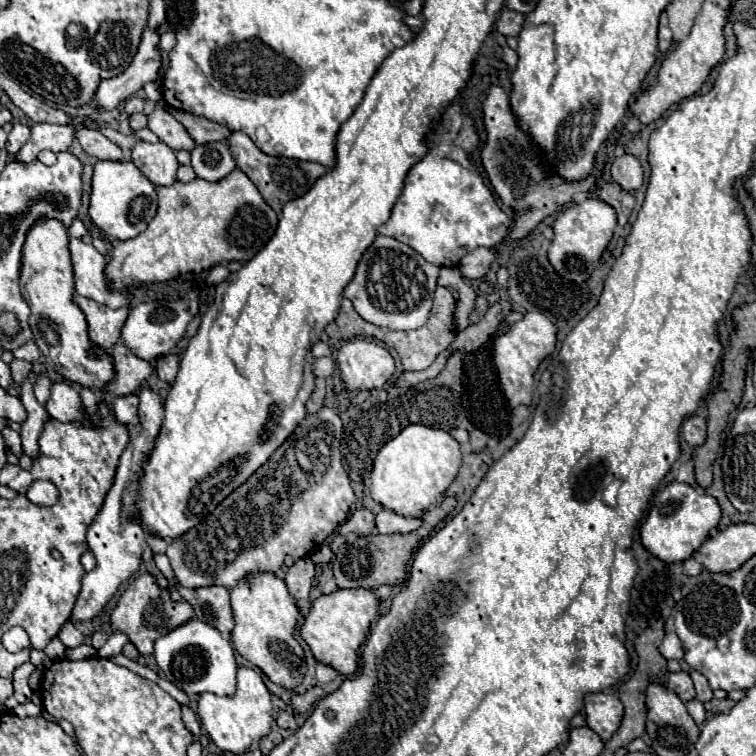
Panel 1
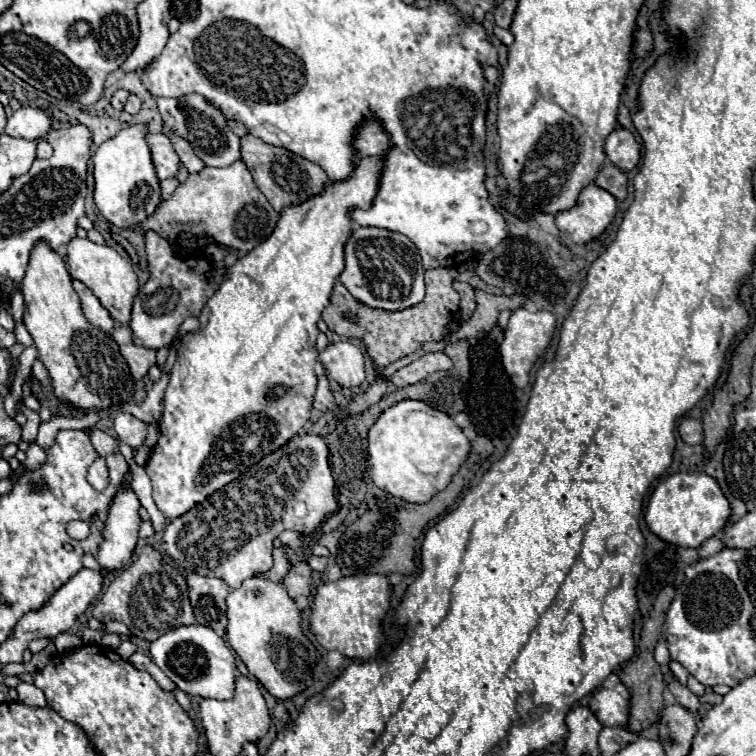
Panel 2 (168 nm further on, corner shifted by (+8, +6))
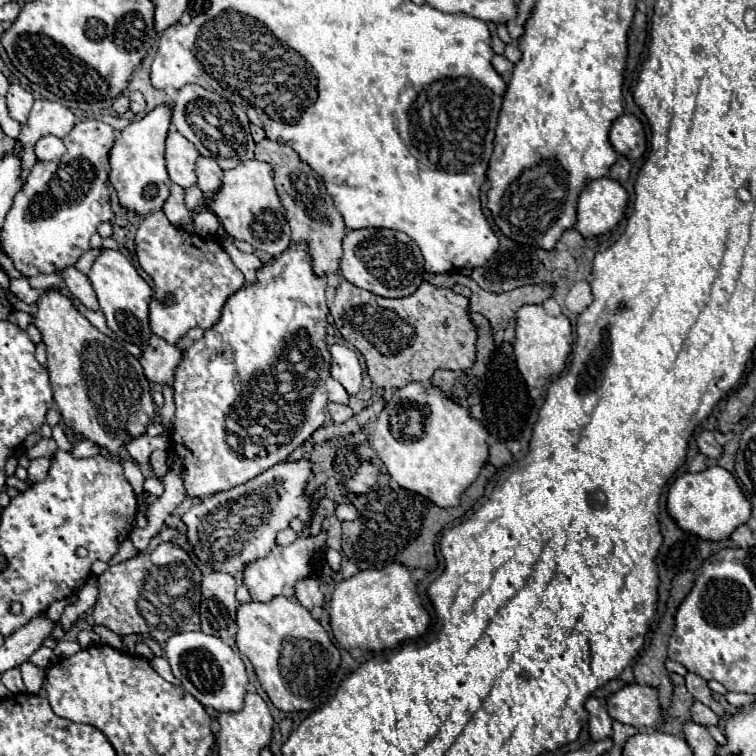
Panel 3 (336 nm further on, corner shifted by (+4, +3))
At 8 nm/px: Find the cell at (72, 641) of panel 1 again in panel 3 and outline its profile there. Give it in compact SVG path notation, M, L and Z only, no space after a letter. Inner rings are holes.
M58 641L58 645L54 647L54 653L58 655L58 657L70 657L70 655L74 655L76 651L80 651L82 647L80 647L80 643L78 641Z

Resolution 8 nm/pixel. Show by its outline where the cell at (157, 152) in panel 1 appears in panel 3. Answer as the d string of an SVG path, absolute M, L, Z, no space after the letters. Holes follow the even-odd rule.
M172 129L166 137L166 169L170 181L184 189L192 187L196 183L194 163L198 155L200 153L186 137L182 137L176 129Z

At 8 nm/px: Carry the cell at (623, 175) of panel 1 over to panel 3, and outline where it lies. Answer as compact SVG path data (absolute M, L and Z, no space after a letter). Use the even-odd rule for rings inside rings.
M622 115L614 121L610 129L610 143L616 153L624 155L628 161L636 161L646 151L644 127L634 115Z

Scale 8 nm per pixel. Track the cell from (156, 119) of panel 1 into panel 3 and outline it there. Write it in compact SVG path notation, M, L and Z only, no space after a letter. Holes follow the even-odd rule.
M200 157L196 161L196 177L198 177L198 187L202 189L204 197L212 197L220 189L220 177L222 169L214 159Z

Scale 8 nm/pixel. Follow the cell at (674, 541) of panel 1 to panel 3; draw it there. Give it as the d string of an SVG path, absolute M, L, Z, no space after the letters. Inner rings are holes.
M708 467L702 473L680 475L666 497L668 515L684 527L684 531L706 541L722 541L750 517L750 503L742 495L736 479L722 467Z

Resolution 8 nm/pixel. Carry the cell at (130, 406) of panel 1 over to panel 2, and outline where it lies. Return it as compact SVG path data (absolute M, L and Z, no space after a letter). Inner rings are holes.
M120 412L114 420L114 430L116 430L116 436L128 444L130 448L140 448L148 436L148 428L142 420L134 418L132 414L126 414L126 412Z

